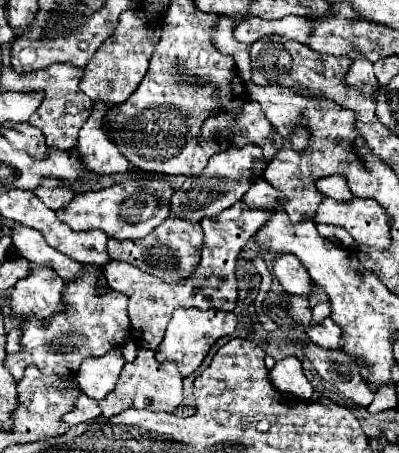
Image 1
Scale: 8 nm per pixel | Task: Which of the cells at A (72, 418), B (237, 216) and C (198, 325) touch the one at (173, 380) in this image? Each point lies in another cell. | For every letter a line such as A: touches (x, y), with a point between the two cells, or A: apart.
A: touches (100, 407)
B: touches (147, 348)
C: touches (168, 361)

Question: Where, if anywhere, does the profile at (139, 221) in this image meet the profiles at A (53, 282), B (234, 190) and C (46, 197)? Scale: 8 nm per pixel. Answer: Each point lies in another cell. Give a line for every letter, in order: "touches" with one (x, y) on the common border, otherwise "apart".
A: apart
B: touches (171, 203)
C: touches (67, 203)

